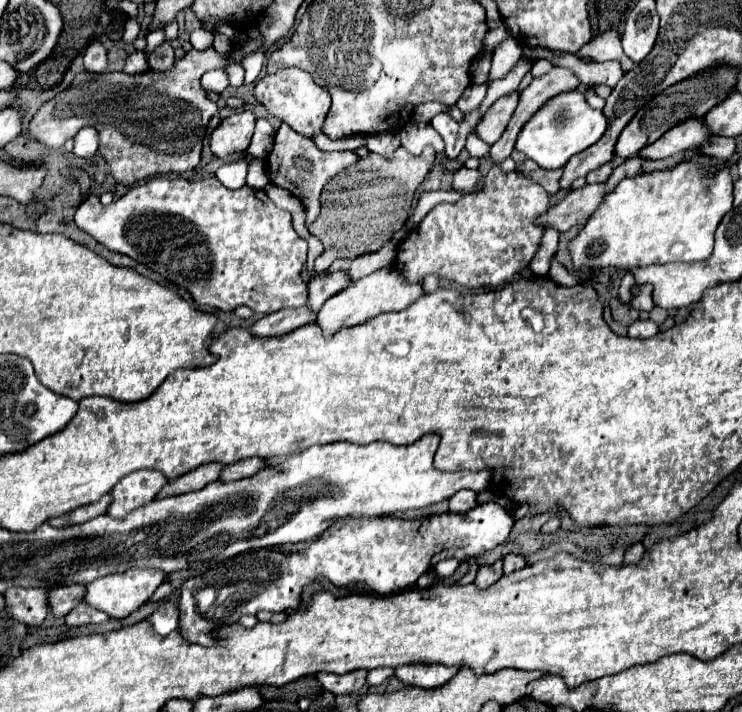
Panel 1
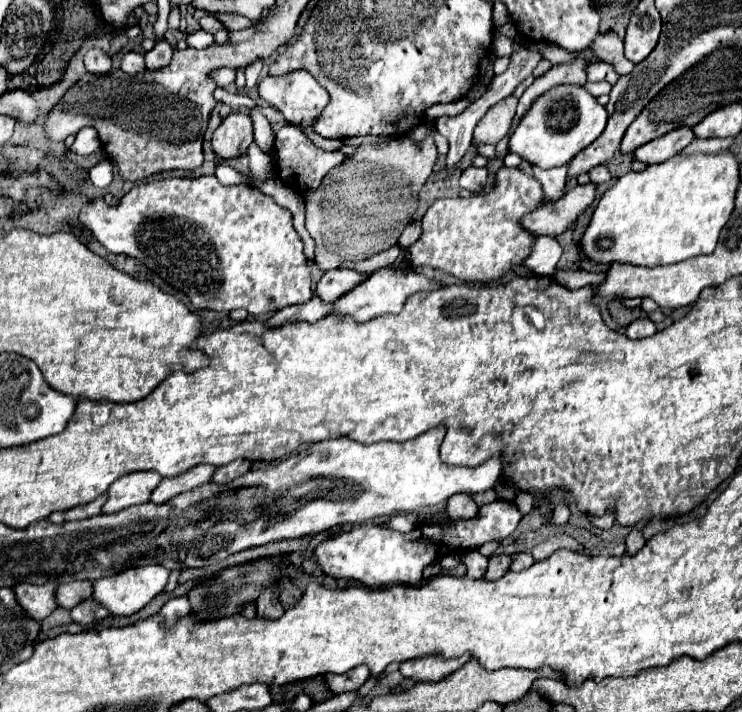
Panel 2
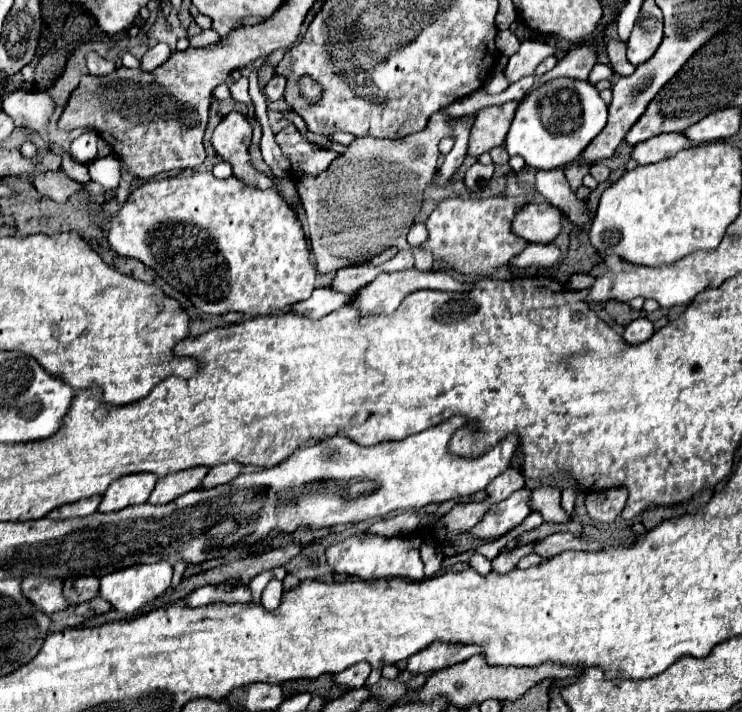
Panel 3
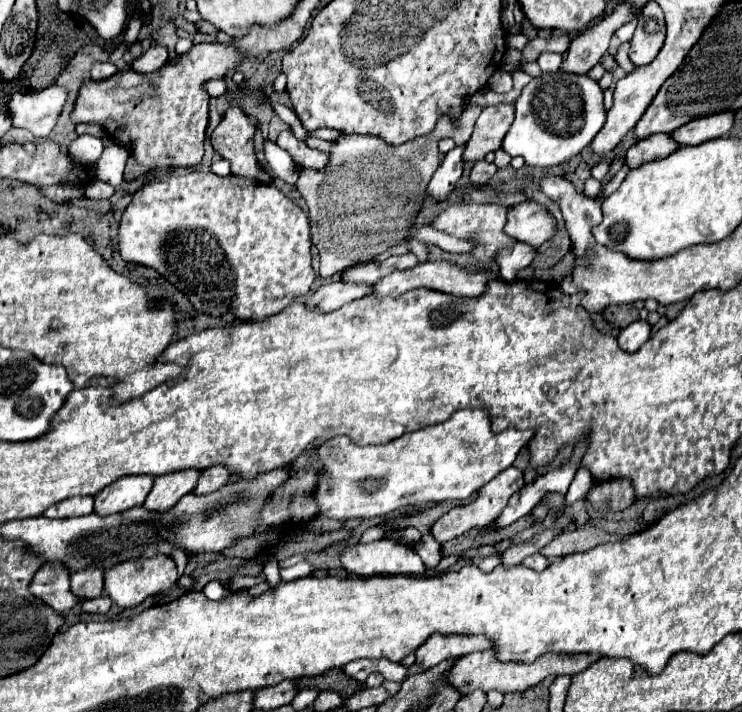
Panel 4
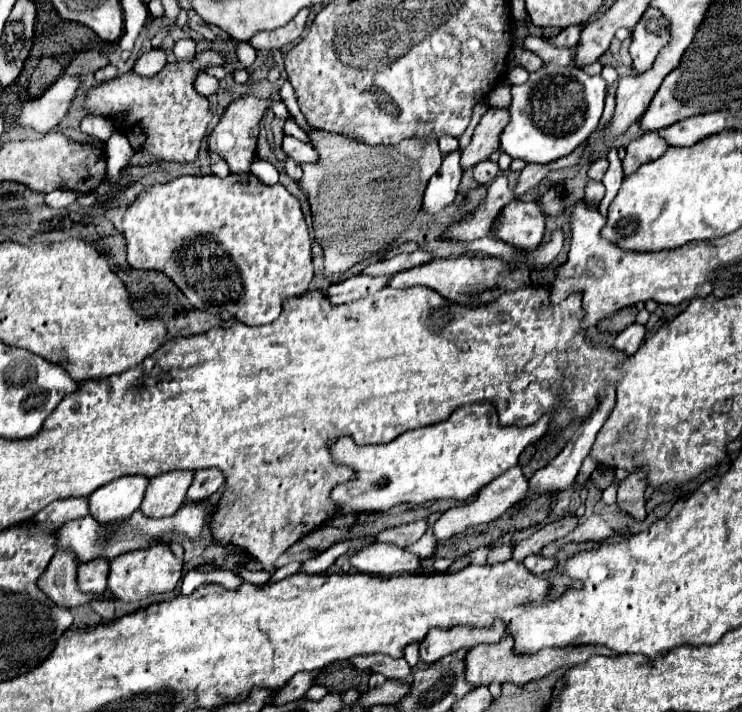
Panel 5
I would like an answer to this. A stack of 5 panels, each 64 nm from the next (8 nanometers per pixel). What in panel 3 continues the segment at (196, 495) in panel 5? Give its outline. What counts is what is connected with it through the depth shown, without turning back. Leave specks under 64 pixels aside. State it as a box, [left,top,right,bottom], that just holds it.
[200,462,242,490]

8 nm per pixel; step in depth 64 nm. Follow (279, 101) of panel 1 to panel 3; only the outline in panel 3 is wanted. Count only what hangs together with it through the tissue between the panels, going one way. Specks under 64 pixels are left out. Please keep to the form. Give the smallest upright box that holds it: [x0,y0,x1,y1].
[264,76,322,100]

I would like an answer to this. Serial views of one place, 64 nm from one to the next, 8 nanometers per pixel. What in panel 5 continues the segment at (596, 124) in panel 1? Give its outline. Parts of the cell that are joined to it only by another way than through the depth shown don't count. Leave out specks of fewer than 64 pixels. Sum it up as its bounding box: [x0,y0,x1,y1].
[500,64,606,164]

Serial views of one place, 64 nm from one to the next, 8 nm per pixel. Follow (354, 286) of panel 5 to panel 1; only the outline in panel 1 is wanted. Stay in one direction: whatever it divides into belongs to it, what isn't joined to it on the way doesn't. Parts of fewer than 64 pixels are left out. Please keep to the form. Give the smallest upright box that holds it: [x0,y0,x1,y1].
[248,306,316,336]

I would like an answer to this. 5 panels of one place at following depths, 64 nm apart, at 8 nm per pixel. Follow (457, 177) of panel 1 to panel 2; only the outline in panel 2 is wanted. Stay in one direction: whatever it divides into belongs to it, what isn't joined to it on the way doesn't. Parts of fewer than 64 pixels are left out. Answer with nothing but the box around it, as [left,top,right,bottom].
[460,166,488,194]

